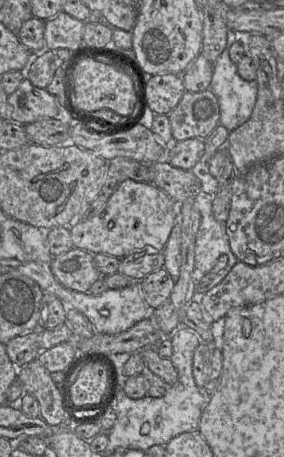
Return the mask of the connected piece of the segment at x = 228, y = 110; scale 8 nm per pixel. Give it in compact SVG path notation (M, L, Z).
M228 29L227 44L213 64L210 90L215 94L219 109L219 124L233 131L250 117L257 97L255 80L245 81L237 73L237 65L229 57L236 31Z

